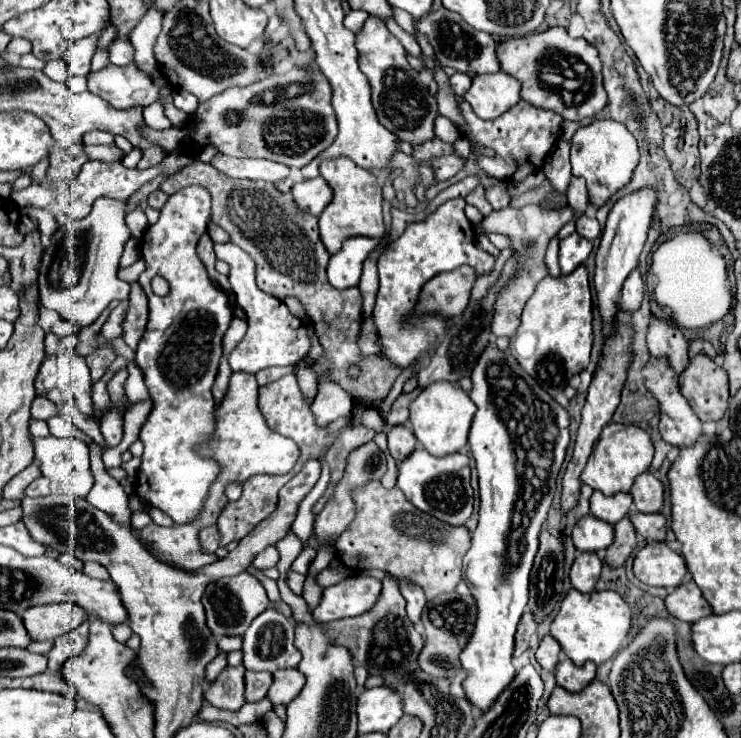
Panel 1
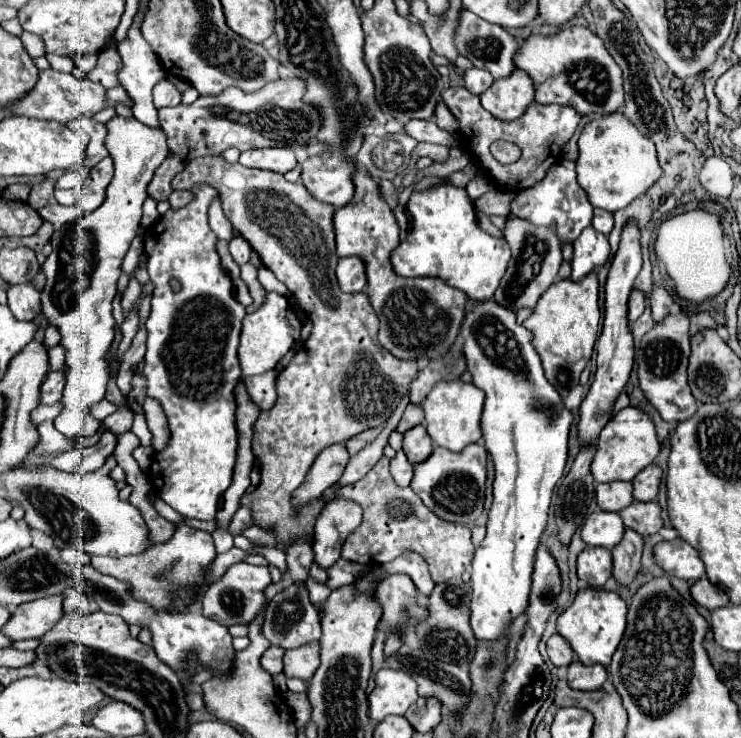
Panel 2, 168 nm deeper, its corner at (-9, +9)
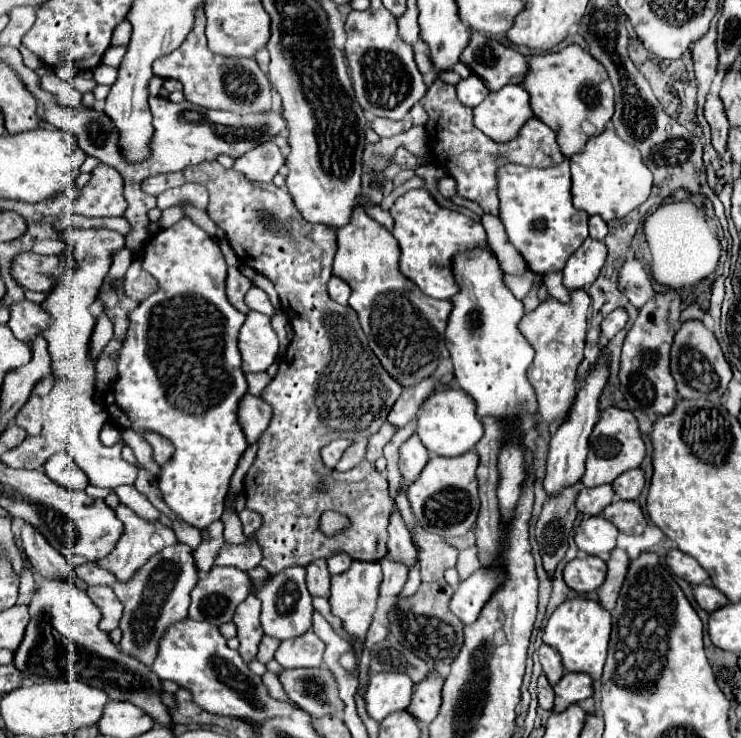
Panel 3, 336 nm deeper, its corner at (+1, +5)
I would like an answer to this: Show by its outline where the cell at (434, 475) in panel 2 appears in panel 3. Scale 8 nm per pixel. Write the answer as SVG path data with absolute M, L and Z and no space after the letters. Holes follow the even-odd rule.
M475 451L459 457L431 457L417 481L407 487L407 497L417 523L441 537L453 537L467 533L479 513L479 481L477 481L479 455Z

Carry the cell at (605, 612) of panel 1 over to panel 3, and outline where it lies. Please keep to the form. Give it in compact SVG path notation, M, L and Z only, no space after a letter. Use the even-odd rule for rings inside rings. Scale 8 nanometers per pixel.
M575 597L563 601L553 611L543 631L543 643L555 647L561 653L567 671L583 671L589 673L593 679L599 679L607 657L609 633L611 633L611 613L605 607L601 607L599 601Z

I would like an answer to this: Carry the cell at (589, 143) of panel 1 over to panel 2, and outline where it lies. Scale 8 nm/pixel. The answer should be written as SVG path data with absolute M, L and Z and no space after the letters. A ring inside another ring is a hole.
M621 113L607 117L595 117L585 125L579 139L577 181L585 189L593 207L601 207L609 213L625 209L633 199L647 193L651 185L661 177L655 145L643 137L637 127Z

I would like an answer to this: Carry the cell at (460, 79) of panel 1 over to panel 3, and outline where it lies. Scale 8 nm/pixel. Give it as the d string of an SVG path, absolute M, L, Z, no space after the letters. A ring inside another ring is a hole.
M469 75L467 79L461 79L457 85L457 97L467 107L479 105L487 97L487 93L489 93L489 89L477 75Z

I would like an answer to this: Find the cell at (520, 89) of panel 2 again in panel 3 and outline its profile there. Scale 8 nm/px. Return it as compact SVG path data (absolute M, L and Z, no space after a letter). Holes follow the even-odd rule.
M519 85L503 87L501 91L491 91L485 101L475 109L475 125L493 141L509 141L523 123L533 117L529 107L529 93Z

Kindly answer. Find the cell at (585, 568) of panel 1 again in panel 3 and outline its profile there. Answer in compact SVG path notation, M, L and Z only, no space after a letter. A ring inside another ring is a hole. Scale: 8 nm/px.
M581 555L569 561L563 569L565 583L575 589L577 593L591 593L595 591L607 575L607 565L603 559L595 555Z

